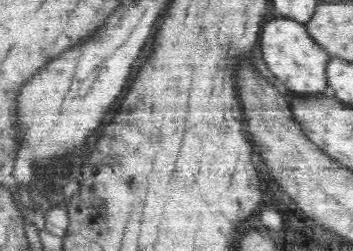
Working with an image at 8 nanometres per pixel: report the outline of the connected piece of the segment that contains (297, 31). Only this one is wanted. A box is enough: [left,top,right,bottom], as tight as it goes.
[259,17,333,95]

